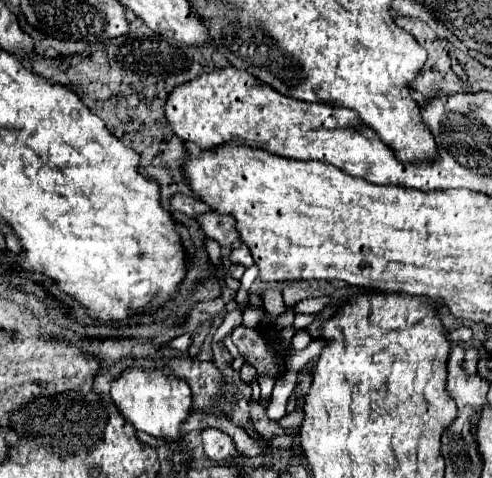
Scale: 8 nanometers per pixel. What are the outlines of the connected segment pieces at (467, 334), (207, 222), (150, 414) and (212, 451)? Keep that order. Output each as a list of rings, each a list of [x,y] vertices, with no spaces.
[[[462,327],[448,334],[451,341],[466,344],[469,340],[472,340],[472,330],[470,328]]]
[[[206,212],[206,214],[202,214],[196,220],[202,224],[206,236],[216,240],[220,246],[232,246],[234,242],[240,240],[240,234],[236,230],[236,222],[228,214]]]
[[[126,370],[120,374],[120,378],[112,384],[110,396],[118,408],[118,412],[136,428],[156,438],[166,440],[182,440],[182,426],[186,418],[190,416],[192,408],[192,392],[190,386],[172,374],[166,374],[162,370]]]
[[[206,428],[202,430],[202,444],[204,444],[204,452],[212,462],[230,462],[230,460],[240,460],[242,454],[236,448],[236,444],[232,442],[232,438],[228,434],[224,434],[218,428]]]

